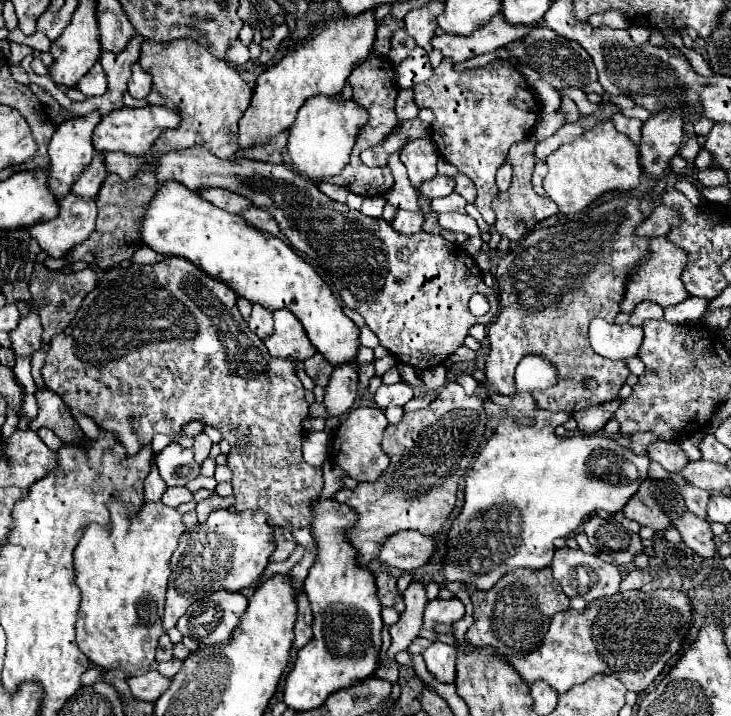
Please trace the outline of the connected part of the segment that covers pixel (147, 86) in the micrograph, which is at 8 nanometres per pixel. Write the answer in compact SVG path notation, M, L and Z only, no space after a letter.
M135 64L133 76L129 82L129 94L133 98L145 98L149 92L151 92L151 76L139 64Z

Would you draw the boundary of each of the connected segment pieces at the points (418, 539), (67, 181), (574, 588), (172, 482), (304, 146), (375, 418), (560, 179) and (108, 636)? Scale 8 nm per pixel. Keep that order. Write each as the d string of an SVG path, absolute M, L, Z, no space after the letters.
M401 530L389 536L379 548L379 560L399 570L417 570L433 554L433 538L415 530Z
M93 112L89 116L81 116L81 118L73 118L73 120L65 120L57 126L57 132L55 136L51 138L51 144L49 144L49 158L51 158L51 168L49 168L49 180L47 180L47 186L49 186L49 192L57 198L57 200L63 200L69 192L71 192L71 186L73 182L79 178L79 174L85 170L85 166L91 162L93 158L93 146L91 146L91 134L93 134L93 128L97 126L97 122L101 120L101 114L99 112Z
M561 548L555 552L553 556L553 578L561 584L563 592L569 598L585 598L587 602L597 600L597 598L605 598L605 596L613 596L619 592L619 584L621 584L621 574L617 570L615 564L607 564L603 562L599 556L593 554L585 554L583 550L573 550L573 548Z
M169 444L155 456L161 478L167 486L185 486L199 476L199 464L193 460L191 448L181 448L179 444Z
M337 96L309 98L301 106L297 120L289 128L287 154L291 158L291 168L309 180L323 180L337 176L349 162L357 130L365 122L367 122L367 112L359 108L355 102L345 102Z
M355 408L347 414L345 422L333 436L331 444L333 458L347 476L351 476L357 482L373 482L385 472L385 468L389 466L389 458L381 448L385 428L387 428L387 418L379 408Z
M603 120L593 128L585 130L573 142L559 146L547 156L549 172L543 180L543 188L549 198L553 198L563 214L581 212L599 194L609 190L633 190L639 186L641 166L639 148L629 136L615 130L611 120Z
M113 500L109 504L109 510L111 510L111 530L105 530L103 526L99 524L91 524L87 526L85 534L81 536L77 548L75 548L75 554L73 554L73 564L75 564L75 584L77 588L81 590L81 610L79 610L79 620L77 620L77 646L79 650L99 668L121 668L125 672L127 678L133 678L133 676L139 676L139 674L145 674L149 672L153 666L155 666L155 652L157 652L157 646L159 646L159 638L165 634L163 630L163 602L165 602L165 590L167 590L167 578L171 574L171 566L169 566L169 560L171 560L171 554L177 550L177 540L179 536L185 532L185 526L181 524L181 514L175 510L175 508L169 508L165 506L163 502L145 502L143 508L133 516L129 518L123 510L123 504L119 500Z

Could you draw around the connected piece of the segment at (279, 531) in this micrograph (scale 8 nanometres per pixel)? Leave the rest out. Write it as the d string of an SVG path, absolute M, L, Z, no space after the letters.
M275 526L273 528L273 538L275 538L275 552L271 554L271 562L279 562L279 560L287 560L291 556L291 552L295 550L297 542L295 538L291 536L289 528L281 528L281 526Z

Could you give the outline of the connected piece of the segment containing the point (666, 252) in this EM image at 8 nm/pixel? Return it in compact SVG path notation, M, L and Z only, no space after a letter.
M665 236L656 237L651 240L651 258L643 264L639 264L627 284L625 290L625 298L621 302L621 312L633 312L633 308L643 302L643 300L651 300L657 302L659 306L667 308L667 306L675 306L679 302L683 302L689 292L685 290L683 282L681 282L681 272L687 264L687 252L683 248L677 248L677 244L673 244L669 238Z

